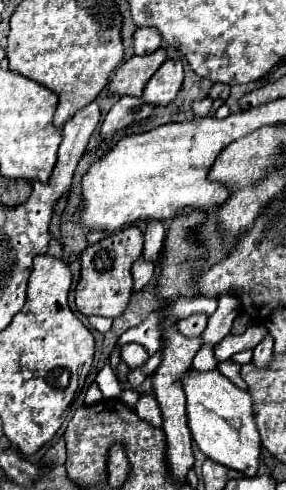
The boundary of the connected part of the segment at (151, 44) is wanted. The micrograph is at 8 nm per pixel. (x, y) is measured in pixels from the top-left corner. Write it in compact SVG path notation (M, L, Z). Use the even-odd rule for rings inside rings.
M140 27L134 35L134 51L136 55L146 55L162 47L162 37L152 27Z

